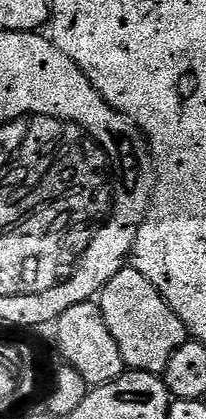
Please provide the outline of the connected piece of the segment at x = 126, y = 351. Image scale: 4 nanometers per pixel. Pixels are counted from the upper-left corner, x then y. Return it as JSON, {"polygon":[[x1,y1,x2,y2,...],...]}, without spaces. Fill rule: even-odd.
{"polygon":[[121,267,104,285,98,294,98,304,102,315,106,319,106,327,110,327,110,335,114,335,114,343,118,343,118,351,122,351,122,359,129,370,137,373,163,374,166,363,170,363,170,355,182,347,182,343,189,340,190,334,182,319,178,319,175,311,168,306,166,299,142,275,139,267]]}

